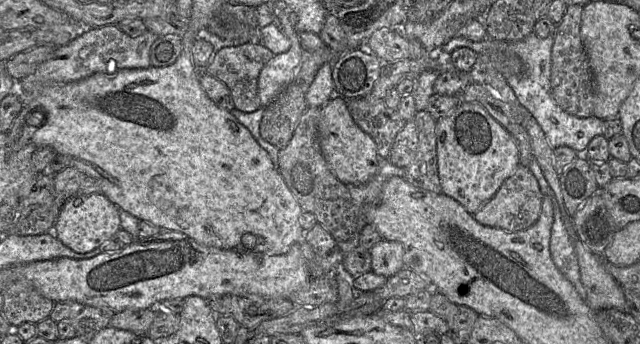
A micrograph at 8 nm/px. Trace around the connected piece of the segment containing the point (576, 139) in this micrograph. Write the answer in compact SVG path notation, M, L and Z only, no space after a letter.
M533 32L517 42L506 42L487 38L487 45L493 52L505 55L517 55L524 64L524 70L519 75L506 78L507 84L513 89L518 102L523 105L537 120L550 146L568 146L582 155L589 142L598 135L604 135L604 120L592 115L582 118L565 112L553 99L550 87L551 50L554 34L540 38Z

